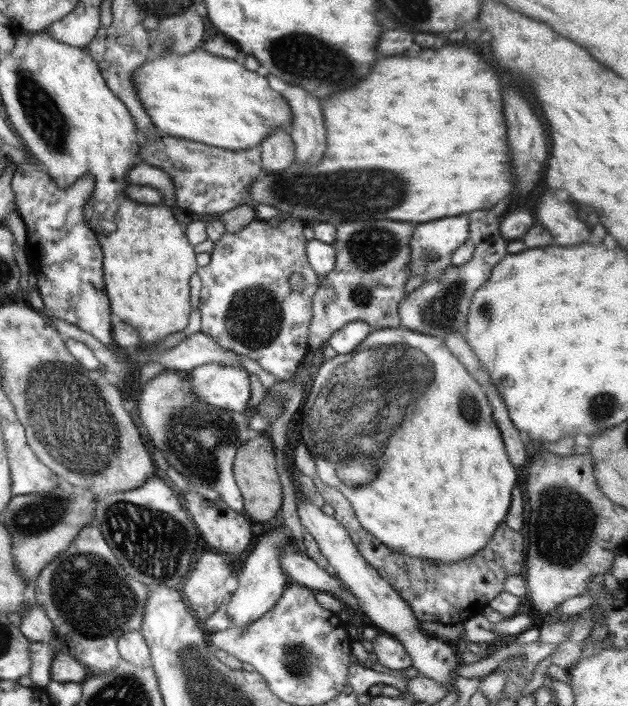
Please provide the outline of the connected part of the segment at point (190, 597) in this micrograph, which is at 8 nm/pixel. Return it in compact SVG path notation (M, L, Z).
M205 548L188 575L183 596L195 618L204 621L229 597L225 588L225 580L232 576L229 562L223 554Z

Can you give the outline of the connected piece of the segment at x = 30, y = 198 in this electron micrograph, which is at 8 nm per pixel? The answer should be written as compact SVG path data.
M31 156L17 164L12 179L11 188L14 192L16 211L26 226L26 255L29 262L29 272L36 277L36 286L41 297L43 308L41 314L66 320L77 326L76 332L85 332L93 336L103 346L109 346L111 338L111 317L107 295L103 290L101 280L101 250L95 242L95 234L89 228L82 215L82 204L92 191L92 177L82 176L67 189L60 189L52 178L45 173L37 160Z

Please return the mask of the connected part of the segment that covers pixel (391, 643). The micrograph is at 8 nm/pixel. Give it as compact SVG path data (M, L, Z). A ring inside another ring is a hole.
M377 632L370 642L372 644L372 652L377 658L376 662L381 666L385 666L385 668L389 668L392 671L403 670L403 668L411 666L410 654L391 635Z

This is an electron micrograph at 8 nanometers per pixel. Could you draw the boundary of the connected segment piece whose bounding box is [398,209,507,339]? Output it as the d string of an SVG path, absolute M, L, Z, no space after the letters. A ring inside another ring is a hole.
M481 209L465 216L468 218L468 240L474 246L472 255L465 264L459 266L450 264L435 278L423 281L412 292L406 293L398 306L401 327L438 339L452 332L458 332L462 337L466 333L466 320L472 294L488 279L495 264L507 255L505 252L507 241L500 235L497 210L491 212Z

